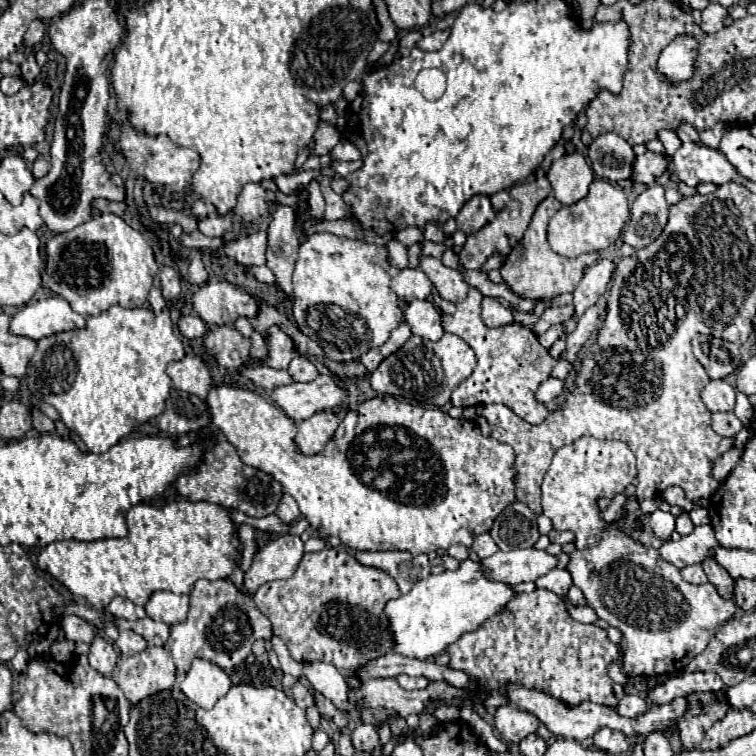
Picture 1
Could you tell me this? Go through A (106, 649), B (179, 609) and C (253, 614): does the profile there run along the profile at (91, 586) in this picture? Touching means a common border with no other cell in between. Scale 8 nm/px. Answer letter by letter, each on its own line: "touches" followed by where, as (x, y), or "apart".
A: apart
B: touches (168, 591)
C: touches (206, 579)

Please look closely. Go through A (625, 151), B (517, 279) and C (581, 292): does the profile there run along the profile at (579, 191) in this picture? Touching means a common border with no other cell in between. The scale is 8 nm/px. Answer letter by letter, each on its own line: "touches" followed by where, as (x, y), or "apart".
A: touches (591, 167)
B: touches (557, 199)
C: apart

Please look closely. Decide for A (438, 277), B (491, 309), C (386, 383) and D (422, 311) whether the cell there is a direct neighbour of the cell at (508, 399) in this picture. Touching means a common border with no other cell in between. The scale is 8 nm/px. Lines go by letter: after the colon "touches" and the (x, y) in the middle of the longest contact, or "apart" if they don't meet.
A: touches (465, 297)
B: touches (487, 325)
C: touches (474, 366)
D: touches (442, 324)

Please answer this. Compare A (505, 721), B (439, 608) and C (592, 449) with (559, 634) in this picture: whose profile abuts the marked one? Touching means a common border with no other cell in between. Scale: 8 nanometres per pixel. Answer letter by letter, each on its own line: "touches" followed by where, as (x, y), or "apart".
A: touches (500, 705)
B: touches (481, 623)
C: touches (619, 653)

